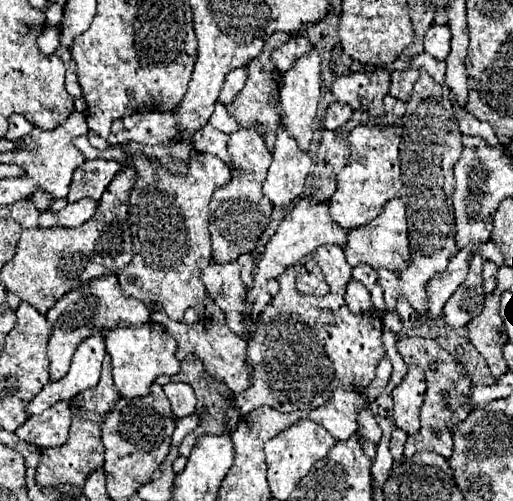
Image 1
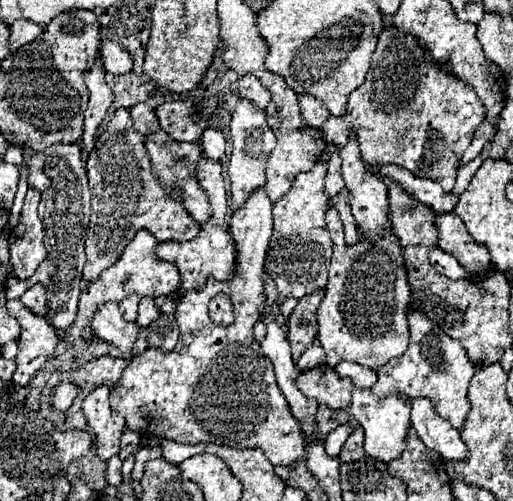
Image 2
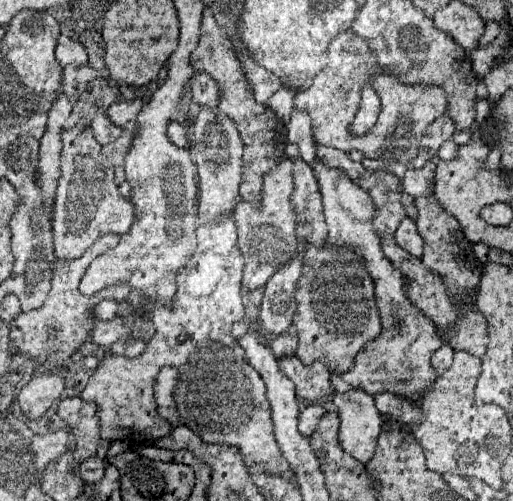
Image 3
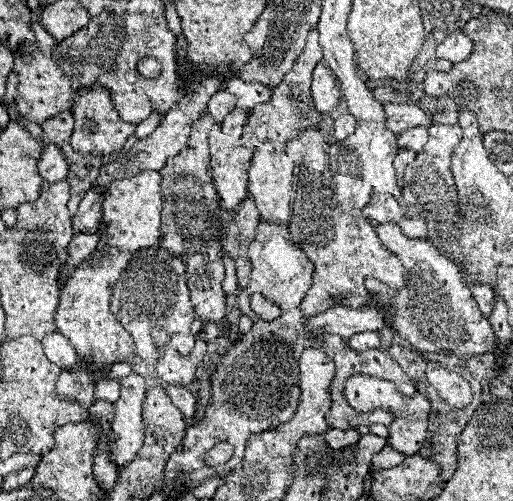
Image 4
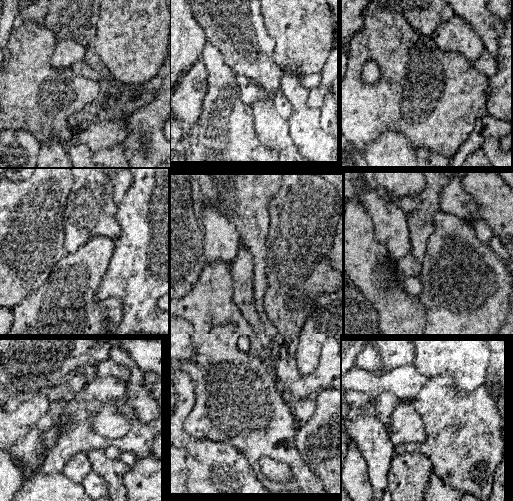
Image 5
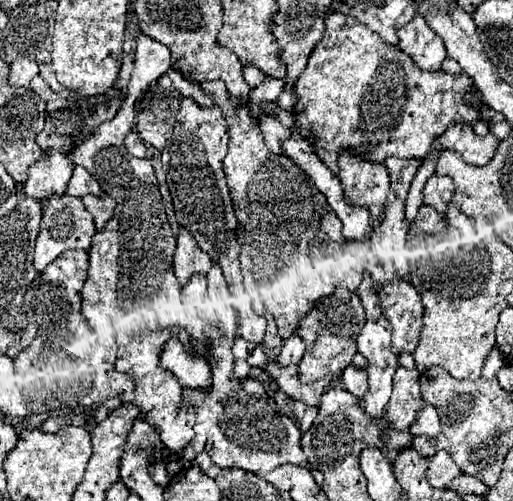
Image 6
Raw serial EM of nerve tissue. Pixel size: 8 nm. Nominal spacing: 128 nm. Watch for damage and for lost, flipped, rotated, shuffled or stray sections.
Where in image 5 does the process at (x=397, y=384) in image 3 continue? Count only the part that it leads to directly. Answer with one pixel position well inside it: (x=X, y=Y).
(x=403, y=319)

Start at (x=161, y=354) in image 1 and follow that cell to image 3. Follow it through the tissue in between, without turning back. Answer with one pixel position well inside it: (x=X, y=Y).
(x=361, y=425)

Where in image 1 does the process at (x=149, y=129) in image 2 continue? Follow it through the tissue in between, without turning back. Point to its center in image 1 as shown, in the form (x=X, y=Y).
(x=401, y=83)

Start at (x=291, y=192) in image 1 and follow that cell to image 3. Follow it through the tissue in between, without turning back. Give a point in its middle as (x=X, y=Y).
(x=219, y=395)

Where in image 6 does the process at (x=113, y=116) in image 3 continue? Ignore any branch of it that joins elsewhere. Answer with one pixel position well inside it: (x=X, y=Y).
(x=51, y=176)

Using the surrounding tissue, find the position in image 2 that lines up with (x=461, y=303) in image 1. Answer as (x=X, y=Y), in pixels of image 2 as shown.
(x=67, y=318)

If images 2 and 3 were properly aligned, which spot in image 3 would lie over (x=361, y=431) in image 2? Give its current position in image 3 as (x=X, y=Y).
(x=337, y=415)

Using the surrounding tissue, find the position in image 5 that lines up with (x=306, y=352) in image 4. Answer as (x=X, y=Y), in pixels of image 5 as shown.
(x=180, y=360)

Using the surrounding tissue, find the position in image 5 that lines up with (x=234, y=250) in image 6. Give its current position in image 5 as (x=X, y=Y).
(x=262, y=254)

